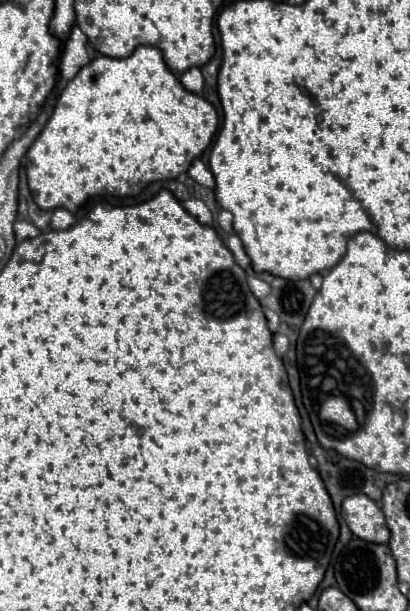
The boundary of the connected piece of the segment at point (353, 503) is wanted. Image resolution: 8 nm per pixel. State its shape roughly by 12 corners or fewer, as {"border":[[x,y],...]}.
{"border":[[349,495],[341,517],[365,541],[387,543],[385,515],[367,495]]}

